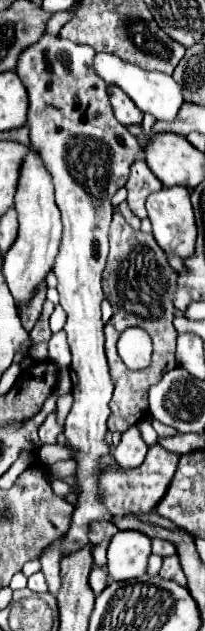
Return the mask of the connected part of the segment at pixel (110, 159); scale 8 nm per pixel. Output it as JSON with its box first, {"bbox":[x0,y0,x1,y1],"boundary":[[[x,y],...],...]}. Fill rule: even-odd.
{"bbox":[17,36,141,592],"boundary":[[[41,36],[41,40],[29,46],[17,64],[17,74],[29,92],[27,126],[31,128],[31,146],[43,158],[55,184],[55,202],[61,210],[63,238],[59,254],[55,258],[53,272],[59,280],[57,290],[61,306],[67,312],[65,332],[69,338],[73,362],[73,406],[65,422],[67,444],[73,450],[77,462],[77,504],[73,510],[71,526],[65,536],[51,542],[39,556],[41,572],[45,574],[49,592],[59,590],[59,564],[61,558],[85,548],[89,544],[89,528],[99,520],[113,520],[113,514],[103,504],[103,492],[99,478],[103,474],[103,456],[111,454],[105,442],[107,418],[111,414],[109,402],[113,396],[113,382],[105,358],[105,336],[101,322],[101,274],[109,252],[107,232],[113,216],[111,196],[125,186],[129,166],[139,158],[141,144],[123,124],[117,122],[107,96],[107,84],[95,76],[91,68],[95,50],[91,46],[79,46],[59,36]]]}

